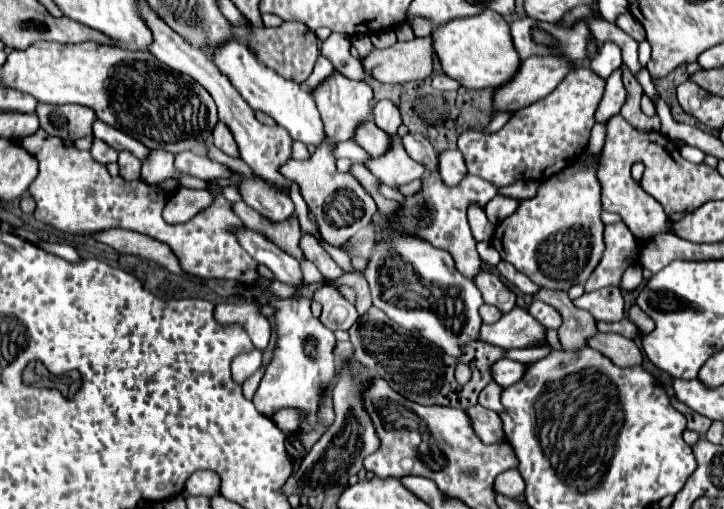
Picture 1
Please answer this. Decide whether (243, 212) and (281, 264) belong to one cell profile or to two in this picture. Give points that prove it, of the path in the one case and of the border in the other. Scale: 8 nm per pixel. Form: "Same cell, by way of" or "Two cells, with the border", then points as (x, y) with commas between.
Two cells, with the border (244, 227), (249, 227), (254, 229), (255, 232), (262, 233), (273, 244), (283, 249), (283, 252), (286, 252), (289, 256), (300, 262)

